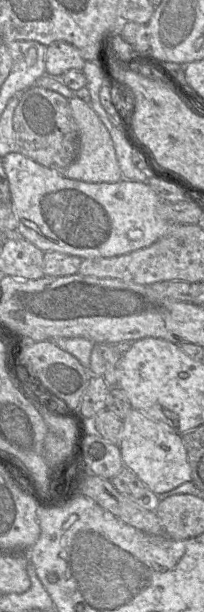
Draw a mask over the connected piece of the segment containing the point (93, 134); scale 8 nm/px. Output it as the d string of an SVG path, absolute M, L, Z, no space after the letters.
M73 97L69 100L69 104L79 130L79 152L67 170L66 176L88 183L115 183L123 179L110 133L90 103Z

